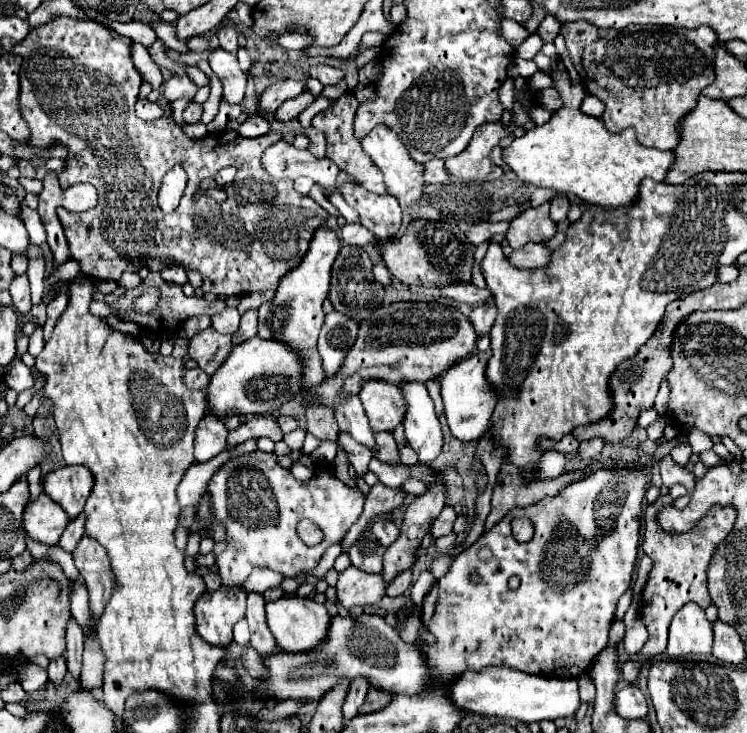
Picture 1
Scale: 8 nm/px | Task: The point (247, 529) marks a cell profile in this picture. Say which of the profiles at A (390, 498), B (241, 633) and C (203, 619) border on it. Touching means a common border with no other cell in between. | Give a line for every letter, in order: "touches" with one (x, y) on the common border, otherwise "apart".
A: touches (357, 519)
B: apart
C: touches (234, 587)

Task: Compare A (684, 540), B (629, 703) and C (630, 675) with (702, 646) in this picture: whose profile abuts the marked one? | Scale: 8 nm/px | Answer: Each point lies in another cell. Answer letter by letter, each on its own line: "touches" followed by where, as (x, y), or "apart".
A: touches (675, 614)
B: apart
C: apart

